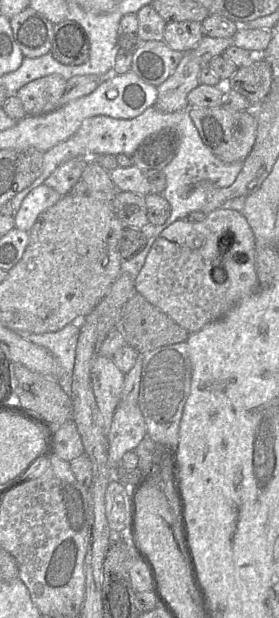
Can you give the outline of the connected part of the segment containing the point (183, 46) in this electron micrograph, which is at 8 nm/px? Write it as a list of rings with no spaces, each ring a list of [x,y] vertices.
[[[169,22],[165,26],[163,41],[171,49],[186,54],[193,51],[203,37],[200,22]]]

